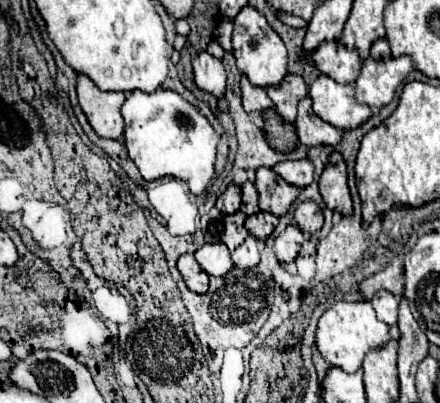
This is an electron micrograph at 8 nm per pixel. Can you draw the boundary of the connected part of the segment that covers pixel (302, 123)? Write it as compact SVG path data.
M305 97L299 101L299 115L295 121L299 141L305 147L315 147L315 145L337 145L343 137L343 131L333 127L331 123L325 123L319 119L313 109L311 109L311 99Z

